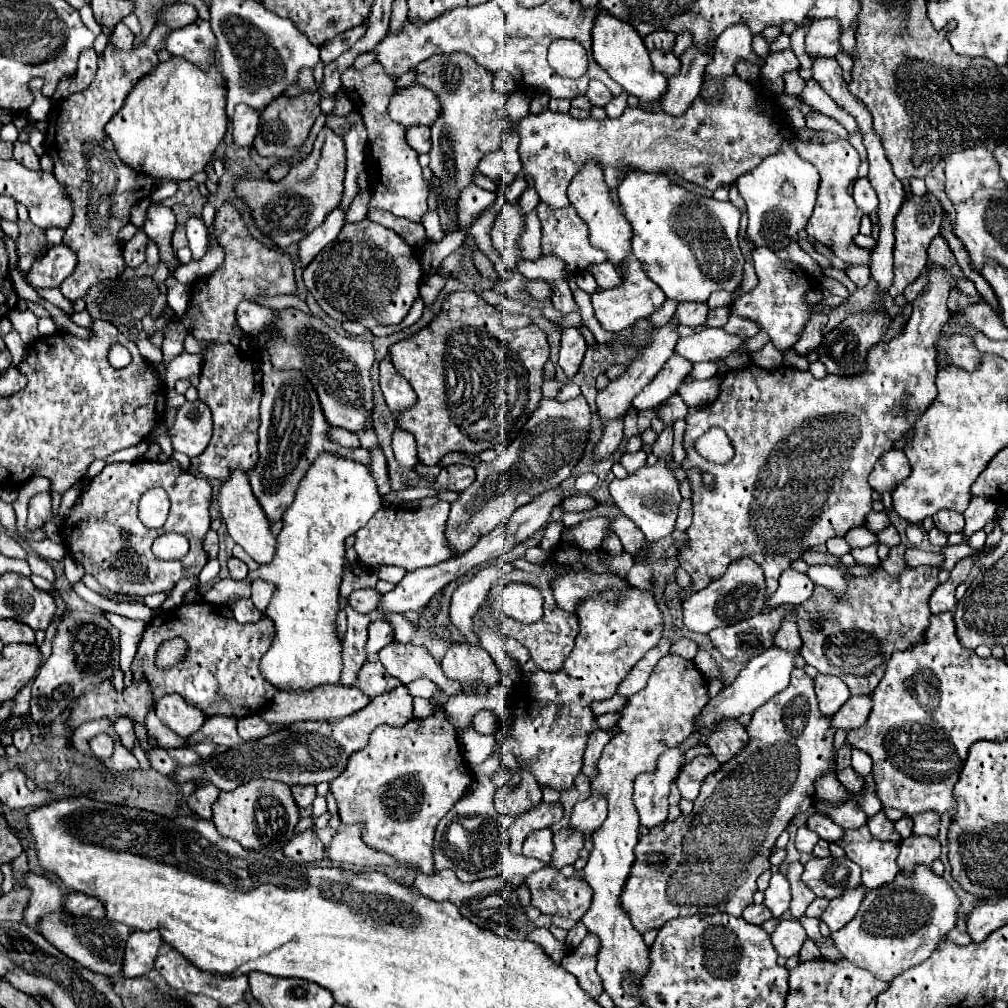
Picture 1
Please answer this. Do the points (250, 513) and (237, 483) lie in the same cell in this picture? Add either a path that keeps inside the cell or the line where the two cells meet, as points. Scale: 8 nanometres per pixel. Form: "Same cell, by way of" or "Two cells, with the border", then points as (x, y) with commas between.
Same cell, by way of (234, 502)

